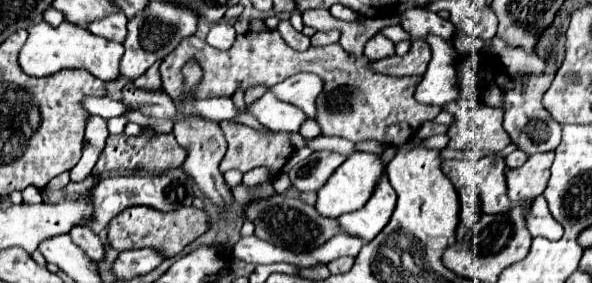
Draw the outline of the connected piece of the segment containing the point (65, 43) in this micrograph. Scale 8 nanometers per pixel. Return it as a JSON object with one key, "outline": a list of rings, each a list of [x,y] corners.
{"outline":[[[48,22],[34,24],[28,28],[28,40],[20,50],[20,66],[30,76],[48,76],[62,68],[84,68],[98,76],[100,80],[114,80],[118,72],[118,62],[124,54],[124,46],[118,42],[108,42],[98,34],[92,34],[88,28],[62,22],[60,26],[48,26]]]}

